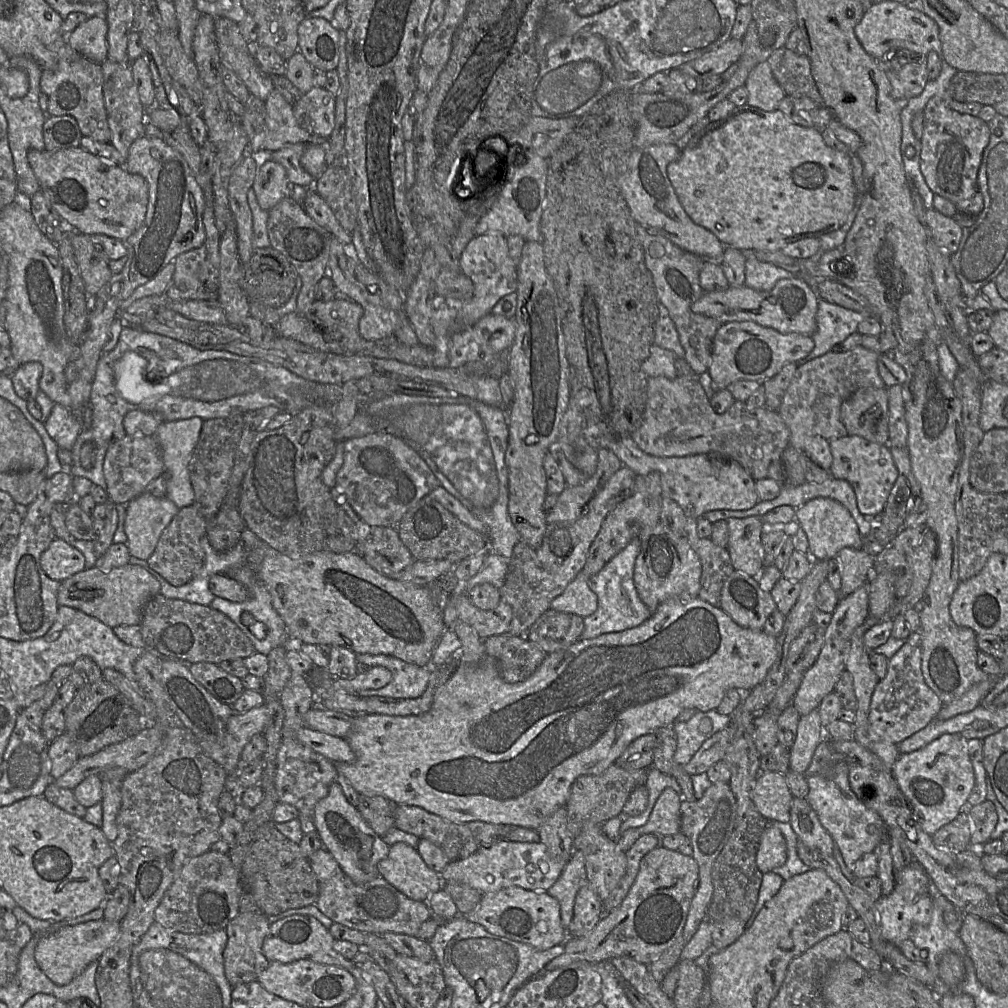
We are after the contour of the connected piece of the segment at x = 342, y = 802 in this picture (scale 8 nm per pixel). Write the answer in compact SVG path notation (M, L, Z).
M337 782L330 785L328 795L316 804L312 819L323 848L333 855L342 870L354 883L365 884L379 876L378 863L387 857L390 846L365 822L356 806L348 802Z

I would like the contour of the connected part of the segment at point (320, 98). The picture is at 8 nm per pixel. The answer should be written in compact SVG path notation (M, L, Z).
M314 85L293 105L293 113L303 129L329 139L335 123L335 96Z

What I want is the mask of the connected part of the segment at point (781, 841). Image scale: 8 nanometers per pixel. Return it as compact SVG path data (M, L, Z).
M768 825L763 831L756 854L756 865L764 874L782 867L787 860L786 841L779 829Z

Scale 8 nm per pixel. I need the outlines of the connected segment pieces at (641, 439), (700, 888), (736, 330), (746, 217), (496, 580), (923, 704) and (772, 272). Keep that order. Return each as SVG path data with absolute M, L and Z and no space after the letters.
M654 376L654 377L648 378L647 402L646 402L645 411L642 417L641 425L633 433L631 433L630 436L642 451L655 456L687 456L687 455L694 455L694 454L703 454L708 452L719 452L738 462L742 466L742 468L744 468L744 470L754 480L758 480L758 479L763 479L768 477L768 471L769 471L770 465L774 461L780 459L782 452L789 445L790 431L786 426L784 420L780 416L779 412L770 410L766 406L762 408L755 408L755 407L748 406L746 402L736 400L727 411L725 411L724 413L718 414L713 410L710 404L710 401L705 391L703 390L703 387L701 386L701 384L697 379L690 379L690 378L681 377L681 376L677 376L674 379L669 379L664 376Z
M712 783L701 798L694 801L682 799L680 809L680 831L690 840L693 847L692 857L699 867L699 881L690 904L682 935L673 946L661 954L657 960L648 965L651 975L658 983L661 983L669 970L676 966L677 962L681 959L681 953L685 944L694 935L699 924L707 919L708 908L714 894L712 867L716 858L729 840L734 830L736 820L736 799L729 783Z
M752 321L728 322L722 324L714 336L712 361L707 371L717 389L726 389L740 380L762 383L776 375L785 364L805 358L813 348L811 336L796 332L782 334Z
M747 104L735 107L725 118L710 122L696 133L681 150L679 158L667 166L667 176L680 204L691 220L712 232L726 247L740 251L780 251L788 244L800 239L818 238L836 231L847 221L856 199L856 187L849 152L840 152L829 147L822 138L821 130L814 127L799 126L779 110L764 111Z
M486 552L481 569L471 578L460 581L451 595L467 594L477 584L489 583L497 588L504 584L508 569L508 559L492 552Z
M907 641L889 659L887 673L876 685L870 704L869 729L873 740L885 740L897 745L937 718L944 705L926 684L921 665L921 648Z
M753 256L746 258L745 285L752 289L768 292L780 279L794 277L797 275L771 263L760 261Z

